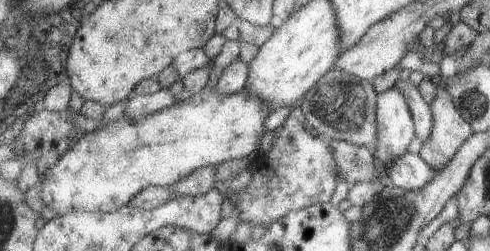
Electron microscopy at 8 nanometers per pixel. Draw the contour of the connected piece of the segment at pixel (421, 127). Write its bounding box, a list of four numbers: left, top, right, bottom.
[394,79,434,142]

